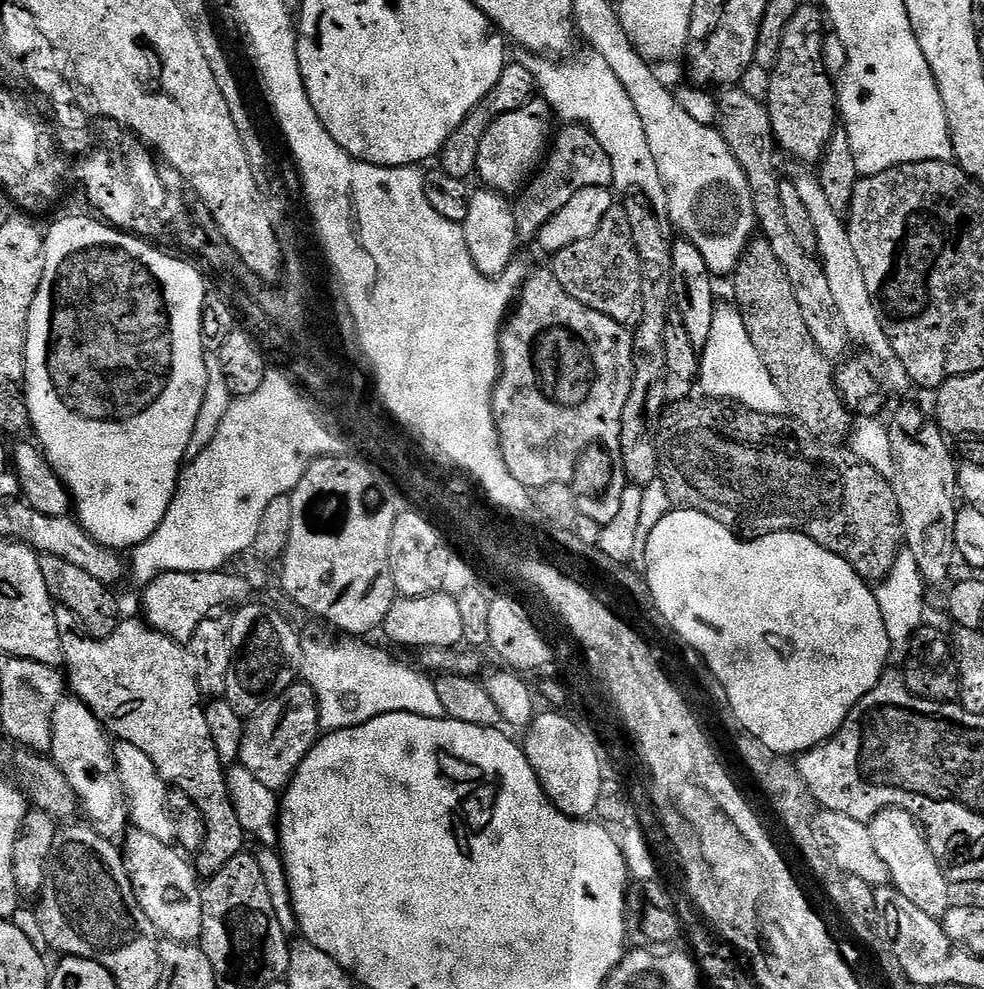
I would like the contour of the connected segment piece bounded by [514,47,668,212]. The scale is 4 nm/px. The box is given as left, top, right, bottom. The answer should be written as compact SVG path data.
M517 47L515 63L528 69L535 80L539 95L552 108L557 117L560 116L568 124L583 124L598 138L598 142L610 158L612 184L619 192L638 190L656 211L665 211L665 187L662 186L657 162L651 153L647 141L646 130L642 130L642 118L638 118L638 110L634 110L634 102L630 102L630 94L622 86L622 82L612 73L606 64L606 58L597 54L587 54L573 64L555 64L555 59L544 54L532 52L529 48Z

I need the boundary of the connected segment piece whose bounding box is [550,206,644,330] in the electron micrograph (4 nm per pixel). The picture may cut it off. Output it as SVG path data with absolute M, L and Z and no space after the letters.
M613 206L602 218L598 230L582 242L574 242L551 257L553 274L562 282L562 290L586 307L632 330L640 323L642 302L643 267L630 234L630 222L623 207Z

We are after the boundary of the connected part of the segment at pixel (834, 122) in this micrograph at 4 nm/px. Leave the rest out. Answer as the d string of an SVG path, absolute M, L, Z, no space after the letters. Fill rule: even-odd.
M797 10L788 23L776 64L770 69L769 76L772 77L768 80L766 95L777 145L797 156L804 166L822 160L828 143L838 131L838 88L824 69L824 36L820 31L826 28L826 24L817 12Z

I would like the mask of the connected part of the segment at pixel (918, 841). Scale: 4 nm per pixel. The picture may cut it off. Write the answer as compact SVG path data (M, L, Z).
M884 808L870 821L870 827L874 850L878 850L878 856L886 862L891 887L896 887L903 899L914 902L925 914L944 917L954 904L952 888L944 877L945 865L932 853L919 820L901 808Z

